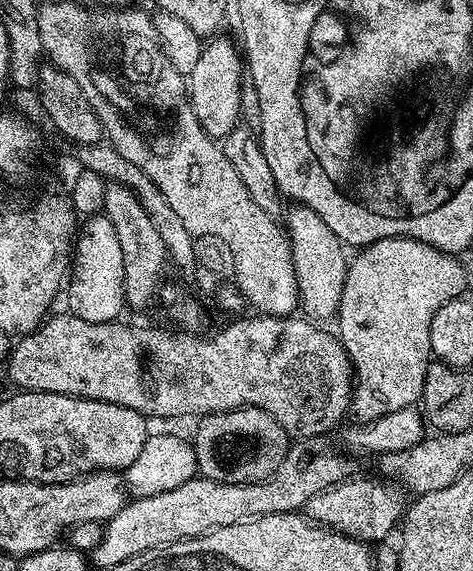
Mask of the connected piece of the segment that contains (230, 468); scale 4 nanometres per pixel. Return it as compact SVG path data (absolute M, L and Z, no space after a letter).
M234 408L228 412L212 412L198 421L193 447L198 475L226 484L261 482L281 466L289 447L287 431L265 410Z

